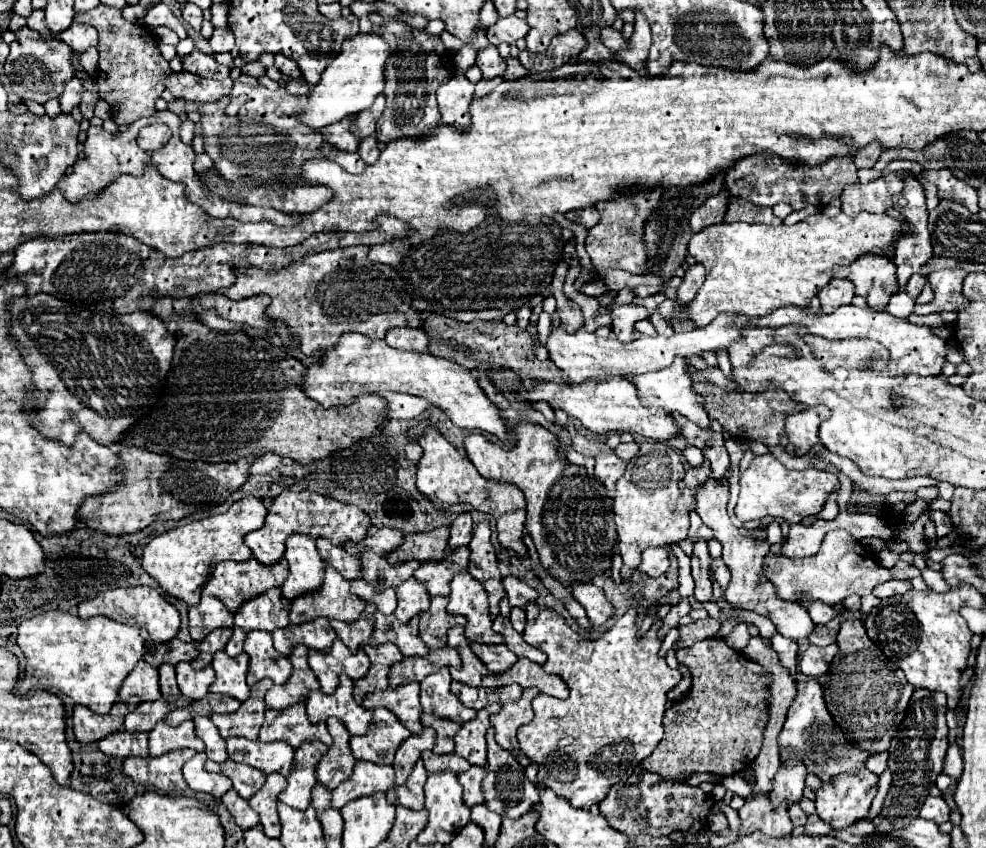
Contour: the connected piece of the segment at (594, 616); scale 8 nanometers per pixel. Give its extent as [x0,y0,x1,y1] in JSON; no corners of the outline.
[569,582,613,624]

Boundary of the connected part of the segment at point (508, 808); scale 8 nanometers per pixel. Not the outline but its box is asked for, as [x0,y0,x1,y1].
[483,728,539,818]

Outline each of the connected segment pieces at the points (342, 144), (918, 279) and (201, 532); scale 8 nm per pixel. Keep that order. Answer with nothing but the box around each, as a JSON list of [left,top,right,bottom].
[[327,132,359,152],[905,274,925,300],[141,496,267,606]]

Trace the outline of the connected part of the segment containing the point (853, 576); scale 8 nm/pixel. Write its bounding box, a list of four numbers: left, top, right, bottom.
[765,530,891,606]

